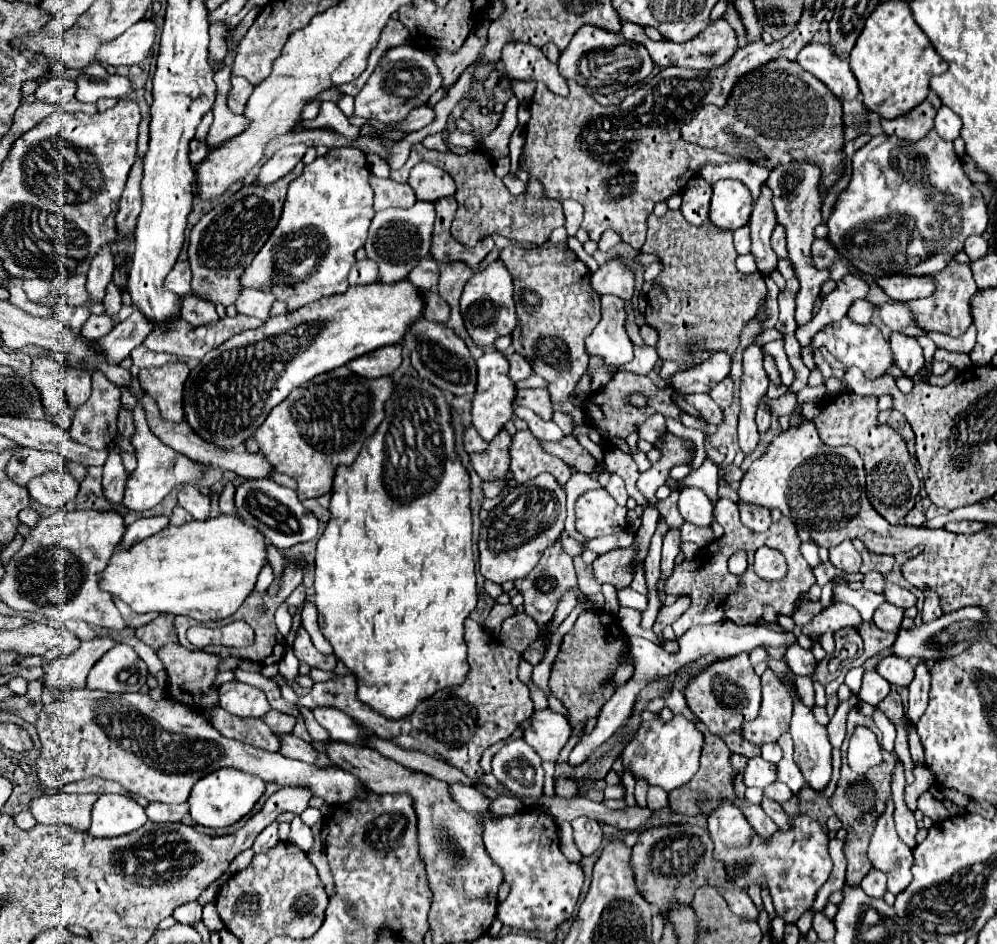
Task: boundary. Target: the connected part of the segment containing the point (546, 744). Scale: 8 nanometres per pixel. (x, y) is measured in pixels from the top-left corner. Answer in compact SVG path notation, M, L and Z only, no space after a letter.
M543 710L533 714L533 726L525 730L523 740L533 746L533 750L541 756L541 760L555 762L569 736L571 726L561 714Z

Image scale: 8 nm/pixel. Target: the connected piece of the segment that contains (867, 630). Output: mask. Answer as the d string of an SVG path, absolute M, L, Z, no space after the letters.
M863 622L861 626L857 626L857 630L861 632L863 640L865 640L865 652L879 652L883 648L889 648L889 644L893 644L895 640L895 634L887 634L887 632L881 632L873 622Z

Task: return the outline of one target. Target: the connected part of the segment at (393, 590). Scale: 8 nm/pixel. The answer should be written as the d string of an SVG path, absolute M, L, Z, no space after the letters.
M403 374L391 392L391 398L385 402L385 418L377 426L377 432L365 440L357 460L345 468L337 468L331 488L331 520L323 536L317 542L315 552L315 606L319 610L317 622L321 626L323 636L331 642L335 656L345 662L345 666L357 676L359 690L357 696L361 702L369 704L375 712L387 718L403 718L413 712L413 708L435 694L445 686L461 684L469 672L467 664L467 646L463 640L463 620L477 604L477 582L475 582L475 562L473 562L473 520L471 520L471 480L461 464L459 454L455 452L455 428L451 424L451 408L441 390L437 390L427 380L421 380L417 374Z

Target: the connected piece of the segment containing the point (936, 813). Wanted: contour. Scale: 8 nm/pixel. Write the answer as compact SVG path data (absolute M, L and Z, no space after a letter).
M929 790L923 792L923 794L919 796L919 800L917 800L917 808L919 808L925 816L929 816L933 822L937 822L937 820L946 820L951 816L949 810L947 810L939 800L935 800L933 794L931 794Z

